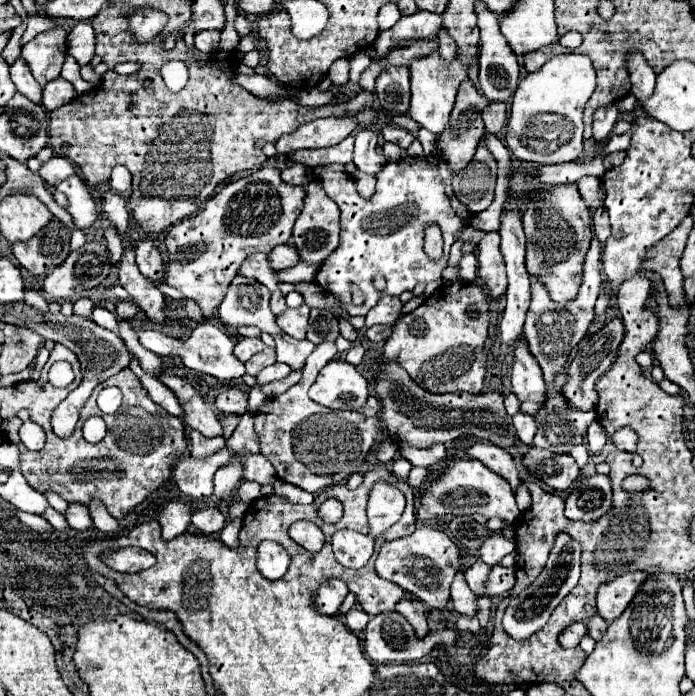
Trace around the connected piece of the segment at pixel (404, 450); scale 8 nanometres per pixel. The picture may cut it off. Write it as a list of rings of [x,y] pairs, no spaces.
[[[400,444],[400,458],[406,458],[412,466],[430,468],[446,458],[446,448],[442,444],[432,444],[428,448],[416,448],[408,444]]]

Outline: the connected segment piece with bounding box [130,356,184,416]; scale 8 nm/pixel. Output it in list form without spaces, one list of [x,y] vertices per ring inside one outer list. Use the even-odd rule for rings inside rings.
[[[136,356],[132,358],[132,364],[130,364],[130,370],[138,376],[138,380],[140,380],[140,384],[146,388],[146,392],[148,392],[148,396],[156,402],[156,404],[160,404],[162,408],[166,408],[172,416],[182,416],[182,406],[180,406],[180,402],[178,402],[178,398],[174,396],[174,392],[170,390],[170,388],[166,388],[156,376],[152,376],[152,374],[148,374],[148,372],[144,372],[142,368],[140,368],[140,364],[138,364],[138,360],[136,360]]]

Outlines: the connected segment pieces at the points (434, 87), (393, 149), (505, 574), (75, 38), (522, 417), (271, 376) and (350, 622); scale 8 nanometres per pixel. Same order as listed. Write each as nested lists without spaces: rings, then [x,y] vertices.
[[[438,52],[412,60],[412,64],[408,68],[410,68],[410,82],[412,82],[412,100],[410,100],[408,114],[422,128],[430,130],[432,134],[440,134],[450,120],[450,112],[452,112],[452,104],[454,104],[452,100],[456,98],[460,84],[466,80],[466,68],[462,68],[462,64],[458,60],[452,60],[452,62],[442,60]]]
[[[386,142],[386,144],[382,146],[382,150],[384,150],[384,156],[386,156],[386,160],[388,160],[388,162],[406,158],[406,150],[398,148],[398,146],[396,146],[396,144],[392,144],[392,142]]]
[[[494,566],[490,580],[486,584],[486,590],[490,596],[502,596],[508,590],[514,588],[514,568],[504,568],[504,566]]]
[[[78,22],[68,34],[68,54],[80,64],[88,64],[94,56],[94,30],[88,22]]]
[[[518,412],[518,414],[514,416],[514,422],[512,422],[512,424],[514,424],[514,428],[516,428],[518,440],[520,440],[522,444],[526,444],[526,446],[532,446],[534,434],[536,434],[536,430],[538,430],[534,418],[532,418],[532,416],[526,416],[526,414],[522,414],[522,412]]]
[[[274,364],[274,366],[262,368],[256,378],[258,378],[258,384],[264,384],[264,382],[272,382],[272,380],[282,378],[282,364]]]
[[[352,608],[346,616],[346,626],[352,630],[352,632],[362,632],[370,620],[370,616],[364,612],[364,610],[358,610],[358,608]]]

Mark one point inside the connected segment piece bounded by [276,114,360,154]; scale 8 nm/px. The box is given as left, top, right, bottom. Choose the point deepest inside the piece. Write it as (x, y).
(327, 131)

